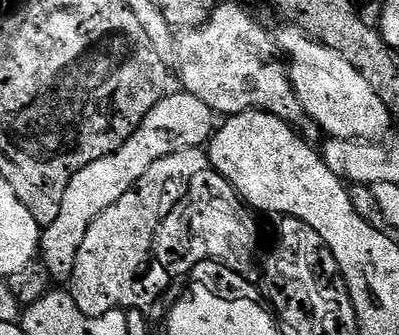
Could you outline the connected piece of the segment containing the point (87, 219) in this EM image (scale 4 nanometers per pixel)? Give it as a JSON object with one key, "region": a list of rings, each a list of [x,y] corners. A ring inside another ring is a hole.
{"region":[[[184,90],[170,91],[159,103],[139,122],[135,134],[119,146],[111,154],[99,158],[99,162],[91,162],[91,166],[83,166],[75,178],[67,186],[67,194],[63,194],[63,206],[59,206],[59,218],[55,222],[44,225],[41,233],[41,247],[39,249],[40,263],[47,266],[50,277],[54,281],[69,281],[75,270],[75,254],[79,254],[79,245],[83,243],[83,234],[107,210],[107,206],[115,206],[127,190],[159,162],[159,158],[167,158],[179,150],[200,148],[208,145],[214,131],[215,113],[207,106],[207,102],[199,102],[189,92]]]}

